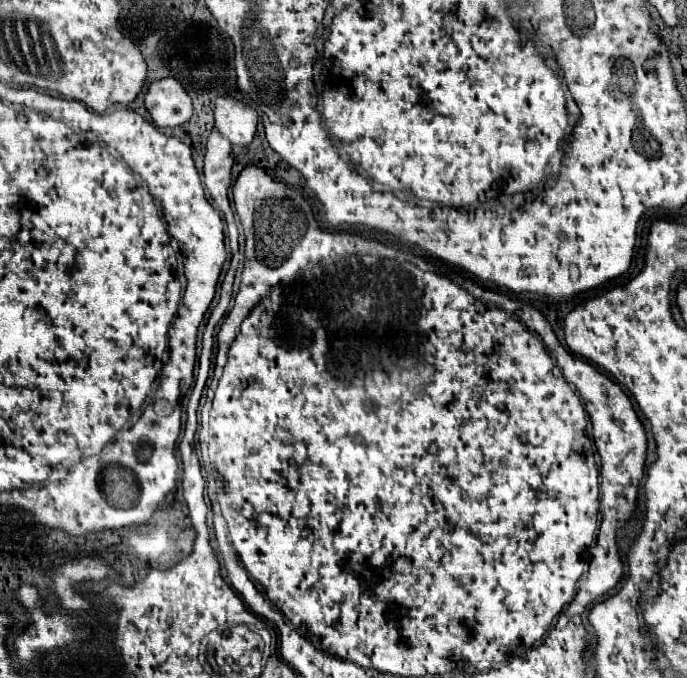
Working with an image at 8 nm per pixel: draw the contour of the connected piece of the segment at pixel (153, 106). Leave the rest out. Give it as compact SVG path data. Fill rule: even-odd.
M173 77L151 83L145 95L145 107L157 127L177 127L191 119L193 105L187 89Z

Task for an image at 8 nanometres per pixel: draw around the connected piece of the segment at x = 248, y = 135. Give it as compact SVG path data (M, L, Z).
M219 95L215 101L215 127L233 145L245 147L257 131L257 111L233 95Z

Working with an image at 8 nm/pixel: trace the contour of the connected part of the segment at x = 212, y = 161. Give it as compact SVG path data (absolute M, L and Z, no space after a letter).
M217 129L211 131L207 141L207 153L205 153L205 165L203 165L203 177L205 187L219 211L223 211L227 227L229 227L229 239L235 245L237 243L237 225L235 217L229 205L229 185L231 185L231 167L233 167L233 153L229 141L217 133Z

